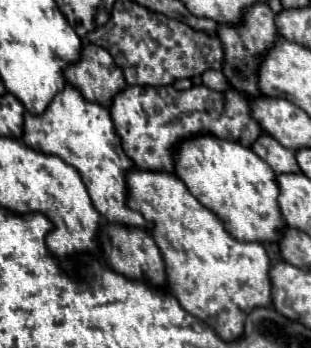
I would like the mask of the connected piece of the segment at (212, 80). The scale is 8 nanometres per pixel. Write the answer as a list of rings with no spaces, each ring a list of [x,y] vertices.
[[[215,69],[205,71],[201,75],[201,79],[203,79],[203,85],[207,85],[209,89],[215,89],[215,91],[229,89],[229,83],[227,83],[227,79],[225,79],[225,75],[221,71],[215,71]]]

